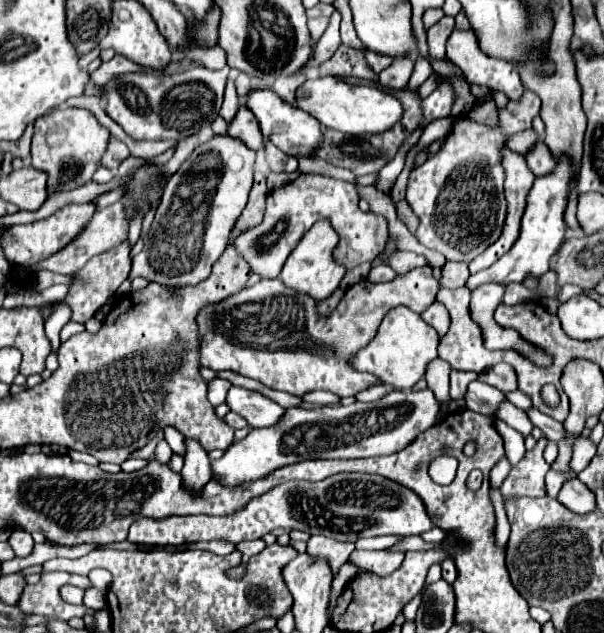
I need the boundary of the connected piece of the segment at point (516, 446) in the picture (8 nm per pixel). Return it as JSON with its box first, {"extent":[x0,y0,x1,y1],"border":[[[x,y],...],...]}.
{"extent":[495,420,525,462],"border":[[[495,420],[495,430],[501,434],[503,444],[505,444],[505,454],[511,462],[517,462],[517,458],[521,458],[521,454],[525,454],[525,444],[523,444],[523,436],[509,428],[503,420]]]}

